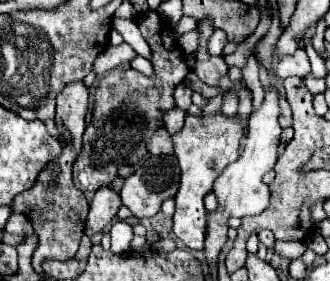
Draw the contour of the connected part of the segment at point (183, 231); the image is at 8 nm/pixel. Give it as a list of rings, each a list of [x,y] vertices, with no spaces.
[[[217,95],[217,97],[207,99],[207,103],[201,105],[201,115],[187,115],[183,129],[179,129],[177,133],[171,135],[173,151],[175,151],[175,155],[179,159],[179,167],[181,167],[181,185],[179,185],[179,191],[175,195],[177,211],[173,215],[173,231],[189,249],[203,249],[205,233],[207,233],[207,211],[205,211],[203,199],[205,199],[207,193],[213,191],[213,183],[215,183],[217,175],[229,163],[235,161],[235,157],[239,153],[239,141],[243,137],[243,121],[241,121],[241,117],[239,115],[235,115],[235,117],[223,115],[223,111],[221,111],[223,109],[223,97],[225,95]]]

